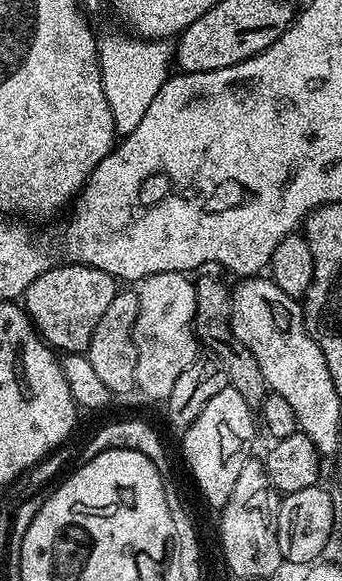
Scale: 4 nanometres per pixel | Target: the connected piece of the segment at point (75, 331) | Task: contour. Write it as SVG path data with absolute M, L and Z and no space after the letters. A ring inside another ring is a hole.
M56 264L37 278L24 295L24 309L35 330L55 351L85 354L96 323L117 296L119 283L108 272L91 266Z

